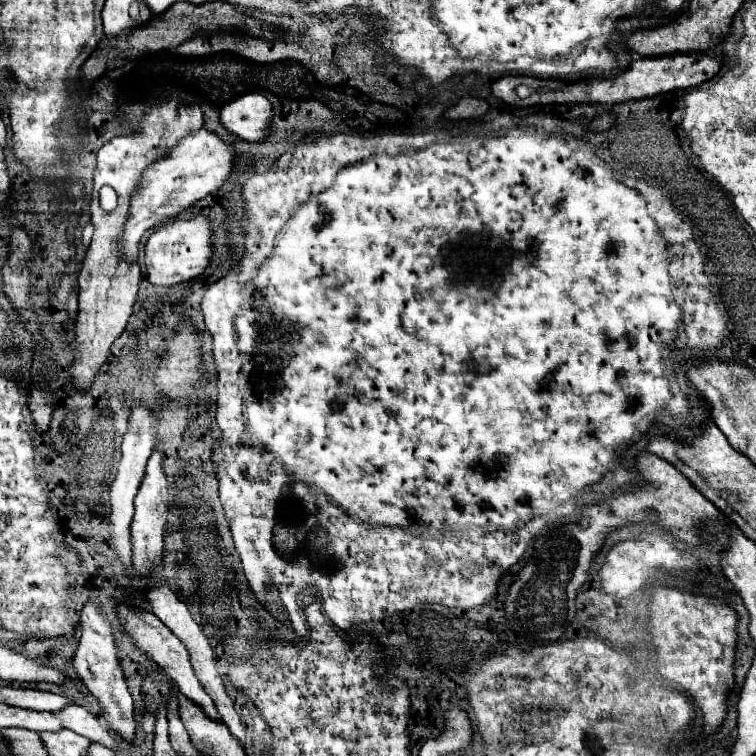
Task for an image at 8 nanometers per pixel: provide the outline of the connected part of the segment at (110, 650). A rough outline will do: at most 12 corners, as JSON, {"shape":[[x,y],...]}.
{"shape":[[97,598],[71,664],[109,728],[135,740],[133,700]]}

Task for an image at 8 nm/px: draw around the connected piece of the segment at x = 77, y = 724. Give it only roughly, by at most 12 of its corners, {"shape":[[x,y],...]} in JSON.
{"shape":[[67,704],[55,716],[87,740],[117,748],[111,732],[85,708]]}

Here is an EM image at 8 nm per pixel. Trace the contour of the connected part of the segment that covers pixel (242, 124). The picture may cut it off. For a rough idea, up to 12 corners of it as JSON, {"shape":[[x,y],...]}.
{"shape":[[259,92],[225,104],[223,126],[247,142],[271,134],[273,104]]}

